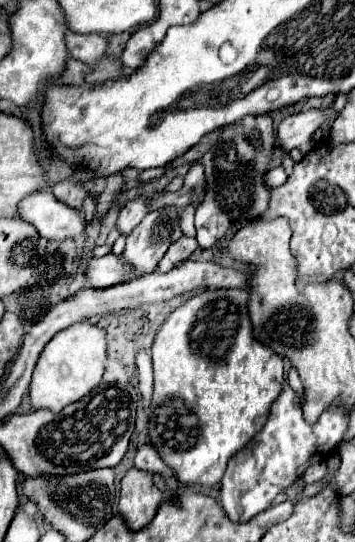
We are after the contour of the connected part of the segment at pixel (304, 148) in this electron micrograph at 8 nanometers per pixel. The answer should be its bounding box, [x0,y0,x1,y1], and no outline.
[276,109,330,155]

